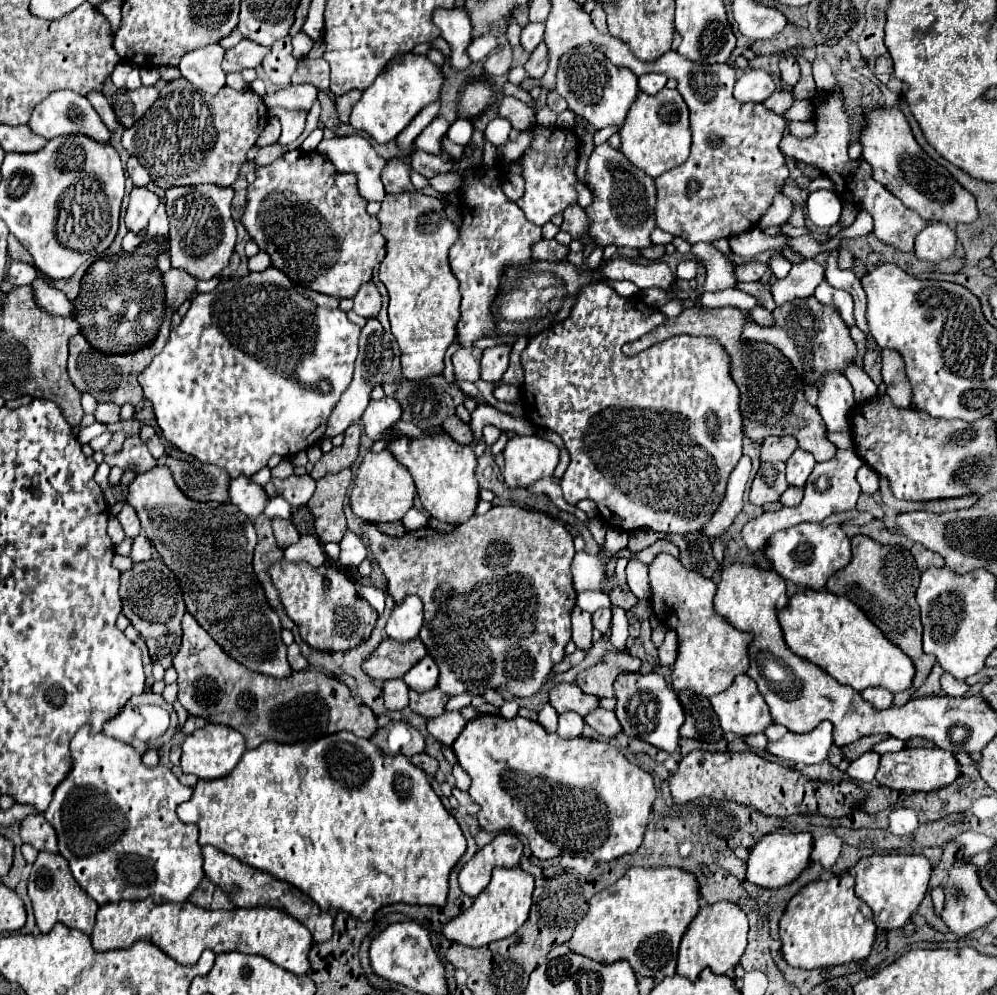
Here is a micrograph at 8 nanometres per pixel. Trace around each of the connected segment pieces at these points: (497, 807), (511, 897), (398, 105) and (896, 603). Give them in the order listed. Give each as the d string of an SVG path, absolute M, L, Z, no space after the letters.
M477 715L475 719L471 719L467 723L463 733L457 737L457 741L453 743L453 751L455 751L461 767L473 779L471 787L469 787L469 795L481 807L479 813L477 813L477 819L479 819L479 825L485 831L513 831L513 833L525 835L531 843L533 855L539 857L539 859L551 859L551 857L557 857L557 855L563 855L563 853L571 853L571 855L577 855L577 857L595 857L599 863L603 863L603 861L611 861L615 857L621 857L625 853L635 853L639 849L657 793L655 793L653 777L647 771L643 771L641 767L633 765L617 747L613 747L609 743L601 743L601 741L591 739L591 737L583 737L583 735L577 737L577 739L563 739L557 733L547 733L541 723L531 721L531 719L523 719L523 717L503 719L501 715Z
M519 865L515 869L495 869L491 883L473 899L473 905L469 909L461 911L443 927L443 935L449 941L467 947L481 947L511 937L529 917L533 887L535 887L533 875L525 873Z
M407 53L391 59L387 67L377 75L371 87L367 87L351 111L351 125L369 133L377 143L389 143L395 139L411 119L441 95L443 73L427 57Z
M865 535L851 537L851 551L853 551L851 563L843 571L837 571L827 581L827 591L833 591L837 595L847 595L883 631L883 635L891 643L895 643L905 655L911 657L915 665L913 687L917 689L923 685L923 681L927 679L927 675L931 673L935 665L935 657L923 653L923 647L921 647L919 607L915 603L915 591L913 591L913 583L915 583L915 589L919 587L921 573L917 571L917 567L913 573L915 559L909 551L901 551L903 561L899 563L899 559L891 559L891 549L893 547L881 545Z

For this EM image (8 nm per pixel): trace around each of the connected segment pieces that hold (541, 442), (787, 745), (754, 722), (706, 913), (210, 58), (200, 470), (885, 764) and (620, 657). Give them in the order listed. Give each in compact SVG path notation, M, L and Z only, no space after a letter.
M515 435L503 449L505 485L527 487L541 477L553 477L559 447L539 435Z
M823 721L815 731L811 733L787 733L779 741L767 743L767 753L777 755L781 759L789 759L793 763L821 763L829 747L833 745L833 725L829 721Z
M739 675L727 691L711 697L711 705L725 733L753 735L765 731L773 721L763 695L759 695L749 675Z
M719 901L699 909L699 913L695 915L695 919L691 921L681 939L677 973L689 979L695 979L705 967L709 967L713 973L727 973L739 963L747 947L747 933L749 933L747 915L739 909L739 905L731 901Z
M205 45L183 55L179 69L181 75L199 87L203 93L215 95L225 85L225 73L221 69L225 49L221 45Z
M167 457L167 467L173 473L175 485L193 501L217 501L225 503L229 499L227 471L219 471L215 465L205 465L199 461L177 461Z
M905 747L897 753L885 753L881 755L881 765L877 771L877 783L895 791L937 791L941 787L947 787L949 783L953 783L959 777L959 763L953 757L953 753L947 753L939 747L935 749L911 749Z
M605 653L603 659L581 671L575 677L575 683L583 693L595 695L595 697L613 697L613 681L619 673L625 671L639 671L641 661L629 653Z

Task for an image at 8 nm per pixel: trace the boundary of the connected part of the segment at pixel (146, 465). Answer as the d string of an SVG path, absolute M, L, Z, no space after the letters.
M127 437L123 443L123 449L117 455L105 455L105 461L113 467L121 467L121 469L133 469L135 473L143 473L149 471L151 467L157 465L157 459L151 457L151 453L147 451L147 445L137 437Z

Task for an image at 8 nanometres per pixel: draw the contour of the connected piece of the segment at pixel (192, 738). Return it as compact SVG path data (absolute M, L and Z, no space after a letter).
M207 723L207 727L193 731L181 745L183 755L181 755L181 769L183 773L193 773L199 779L219 779L225 777L233 771L233 767L239 763L239 759L245 753L245 739L239 731L235 731L233 727L223 727L223 725L211 725Z

